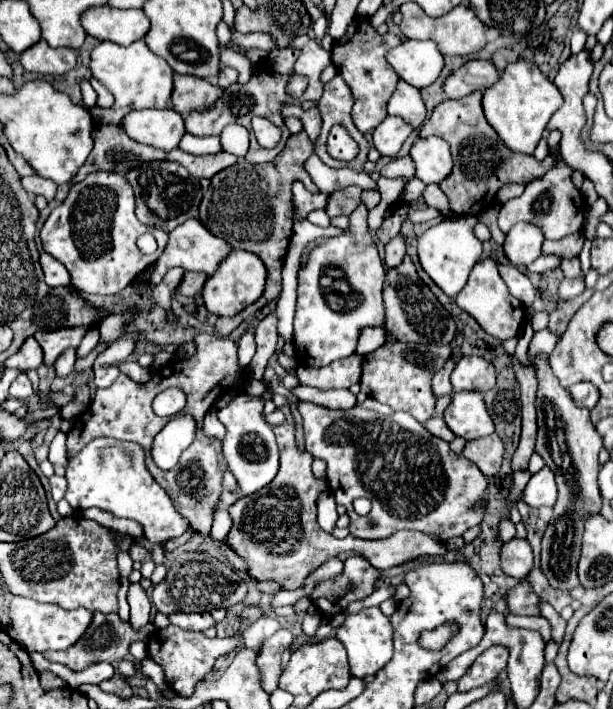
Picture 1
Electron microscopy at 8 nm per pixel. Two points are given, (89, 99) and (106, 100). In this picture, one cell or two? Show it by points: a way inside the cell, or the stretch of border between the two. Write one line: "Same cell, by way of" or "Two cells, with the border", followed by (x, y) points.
Two cells, with the border (89, 80), (90, 84), (92, 85), (92, 88), (94, 88), (97, 94), (97, 106)

